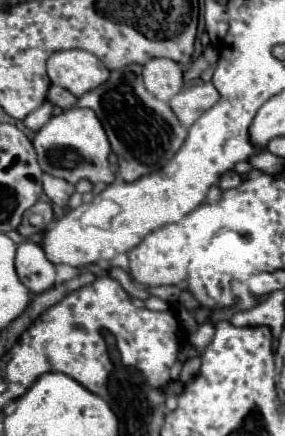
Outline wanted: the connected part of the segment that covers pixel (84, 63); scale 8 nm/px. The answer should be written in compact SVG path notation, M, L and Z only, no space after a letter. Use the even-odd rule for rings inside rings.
M86 50L54 52L46 62L52 84L82 96L92 90L92 54Z

